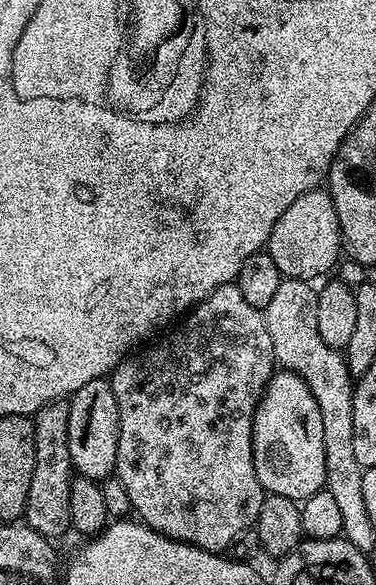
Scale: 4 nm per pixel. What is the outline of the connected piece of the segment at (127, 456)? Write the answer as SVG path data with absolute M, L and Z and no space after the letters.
M237 283L220 286L211 296L207 296L205 300L195 304L189 315L178 323L169 329L171 332L167 336L160 337L155 344L148 345L149 343L147 343L127 356L125 360L120 361L117 368L108 377L109 384L115 392L116 405L119 406L119 450L115 462L116 477L127 490L128 498L131 499L133 515L141 523L147 524L152 530L173 540L191 544L200 550L222 554L229 549L236 534L240 534L240 530L255 527L264 497L252 462L252 422L258 398L276 371L272 338L268 338L268 326L263 309L248 306L248 302L244 302L244 294L240 294Z

